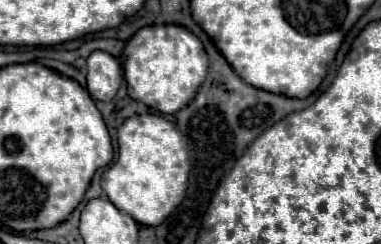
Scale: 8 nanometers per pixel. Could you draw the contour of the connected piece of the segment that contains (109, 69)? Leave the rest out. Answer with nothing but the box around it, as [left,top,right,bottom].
[86,51,122,101]

